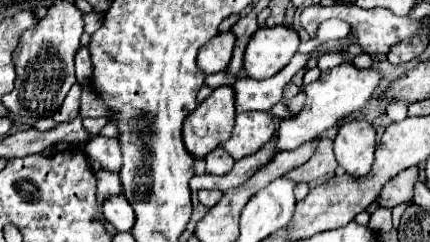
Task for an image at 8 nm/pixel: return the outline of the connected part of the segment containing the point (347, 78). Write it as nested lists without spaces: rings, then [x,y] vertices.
[[[341,64],[331,70],[321,72],[319,80],[305,86],[307,102],[305,102],[303,110],[299,114],[295,114],[293,118],[281,122],[277,148],[293,150],[293,148],[301,146],[303,142],[321,136],[323,132],[333,128],[341,116],[365,106],[373,98],[373,92],[377,90],[379,80],[381,80],[381,76],[375,70],[357,70],[353,64]]]

